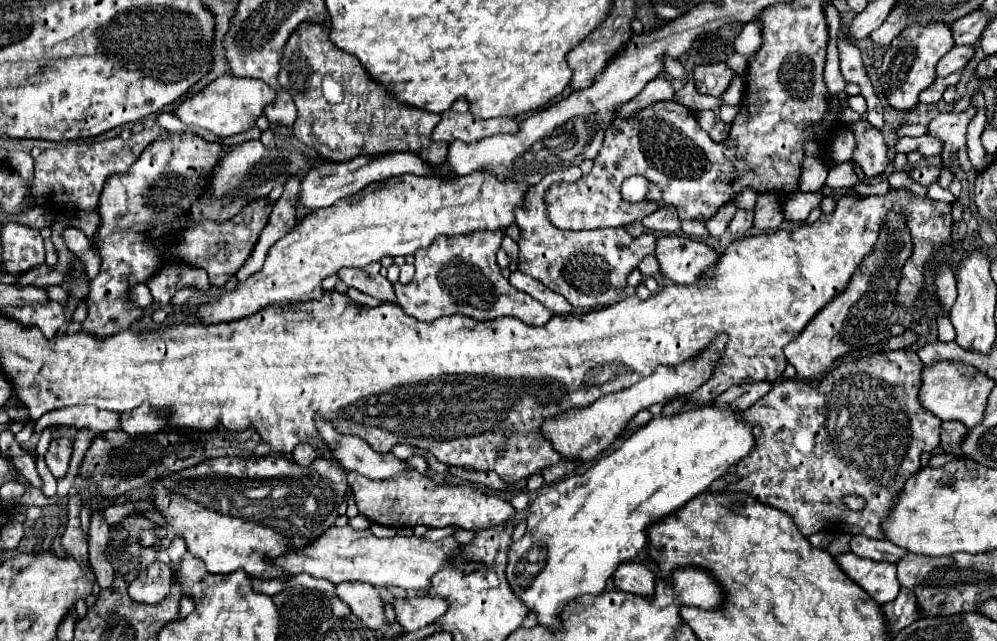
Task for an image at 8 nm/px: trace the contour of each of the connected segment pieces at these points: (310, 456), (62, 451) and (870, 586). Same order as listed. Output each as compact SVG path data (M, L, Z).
M300 443L300 445L296 445L296 447L294 447L292 457L294 457L294 461L296 461L298 465L308 467L308 465L316 459L316 451L314 451L314 447L312 447L312 445L308 445L308 443Z
M66 437L52 441L46 455L44 455L48 469L56 479L62 479L66 475L70 457L72 457L72 441Z
M840 553L836 557L836 563L878 605L894 601L894 597L900 591L900 585L898 585L898 579L896 579L896 565L894 563L862 559L862 557L854 555L854 553Z

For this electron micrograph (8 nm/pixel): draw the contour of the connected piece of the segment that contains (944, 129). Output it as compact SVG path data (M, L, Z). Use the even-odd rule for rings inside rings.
M970 105L962 113L954 113L954 111L942 113L928 125L930 135L944 141L944 151L942 151L944 161L948 161L954 151L958 151L960 147L966 145L966 127L972 121L972 117L976 115L976 111L978 111L978 107Z

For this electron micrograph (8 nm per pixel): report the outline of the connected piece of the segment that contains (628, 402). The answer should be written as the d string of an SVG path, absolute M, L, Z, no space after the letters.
M720 333L708 345L708 349L698 353L694 359L688 359L682 365L676 365L676 367L660 365L650 377L642 379L640 383L636 383L628 389L604 395L588 407L570 409L570 413L560 413L558 417L546 419L542 423L540 433L546 441L552 443L552 449L556 453L560 453L564 461L580 461L580 463L592 461L594 457L598 457L600 453L604 453L606 449L612 447L612 443L624 433L626 425L636 417L638 411L650 409L656 403L666 405L668 401L672 401L676 397L682 397L682 395L688 395L692 391L696 391L698 385L702 385L702 381L706 383L712 377L712 373L716 371L718 359L722 359L722 351L724 351L726 343L728 343L728 335Z

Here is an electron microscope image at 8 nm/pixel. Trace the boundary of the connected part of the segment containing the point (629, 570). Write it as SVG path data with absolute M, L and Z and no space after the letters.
M622 563L620 569L614 573L614 583L618 589L622 589L626 593L650 597L650 595L654 595L656 575L640 563Z

